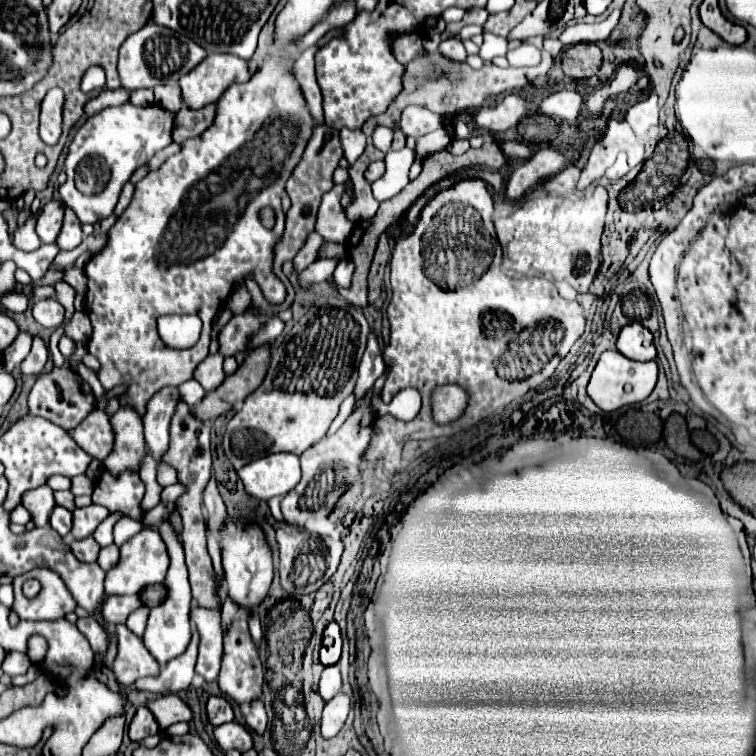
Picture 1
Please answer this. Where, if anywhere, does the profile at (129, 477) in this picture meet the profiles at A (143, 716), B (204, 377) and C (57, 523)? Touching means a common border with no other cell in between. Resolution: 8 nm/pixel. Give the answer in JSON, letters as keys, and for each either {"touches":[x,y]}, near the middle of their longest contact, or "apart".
{"A":"apart","B":"apart","C":"apart"}

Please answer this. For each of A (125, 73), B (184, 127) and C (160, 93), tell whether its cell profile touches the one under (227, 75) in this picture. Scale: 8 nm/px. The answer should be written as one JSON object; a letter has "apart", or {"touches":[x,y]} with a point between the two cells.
{"A":{"touches":[192,69]},"B":{"touches":[199,108]},"C":{"touches":[180,93]}}

